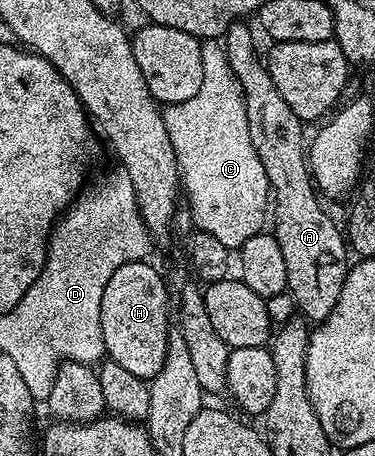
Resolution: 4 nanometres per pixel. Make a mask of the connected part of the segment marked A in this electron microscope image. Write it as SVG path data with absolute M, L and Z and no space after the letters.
M235 23L225 31L225 57L245 96L251 146L255 146L255 154L259 154L259 162L263 162L263 170L269 179L271 235L279 242L279 250L283 250L289 283L287 291L293 295L297 311L304 319L320 322L335 310L335 302L339 302L343 282L351 267L347 236L342 229L341 232L337 229L336 222L325 213L326 205L319 199L307 163L307 136L305 140L305 132L301 129L304 128L303 121L291 106L287 106L283 94L275 90L266 61L257 60L257 44L253 41L252 30L245 24L248 23Z

